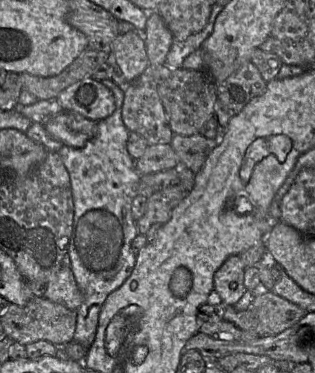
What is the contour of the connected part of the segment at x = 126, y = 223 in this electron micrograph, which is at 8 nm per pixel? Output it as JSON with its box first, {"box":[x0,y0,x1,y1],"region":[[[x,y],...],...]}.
{"box":[25,80,141,348],"region":[[[98,80],[111,90],[115,99],[115,110],[107,118],[98,121],[97,132],[83,147],[74,148],[59,142],[49,135],[44,123],[32,122],[25,135],[42,144],[48,151],[57,152],[70,178],[74,204],[74,217],[67,254],[71,260],[71,270],[83,295],[83,302],[76,310],[77,322],[74,341],[89,348],[93,343],[103,304],[110,293],[118,289],[130,276],[136,261],[136,251],[132,248],[133,239],[139,234],[136,221],[132,217],[131,206],[134,197],[139,194],[141,175],[127,150],[129,130],[122,120],[124,91],[113,80]]]}

